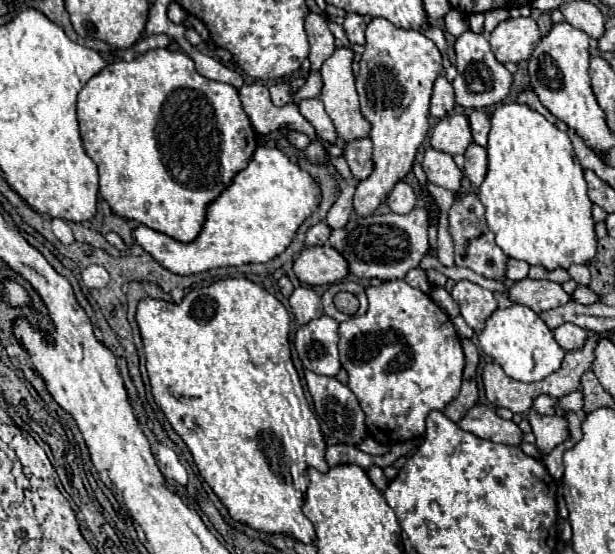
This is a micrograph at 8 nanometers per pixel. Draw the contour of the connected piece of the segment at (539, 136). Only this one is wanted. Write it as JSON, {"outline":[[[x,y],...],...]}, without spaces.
{"outline":[[[503,104],[491,114],[491,132],[487,144],[487,176],[479,186],[479,200],[487,208],[489,230],[495,232],[497,246],[517,260],[525,260],[531,266],[541,264],[549,270],[569,268],[571,264],[589,264],[597,252],[595,222],[591,218],[593,202],[587,196],[587,182],[583,168],[573,152],[567,132],[561,132],[553,122],[541,116],[527,104]]]}

